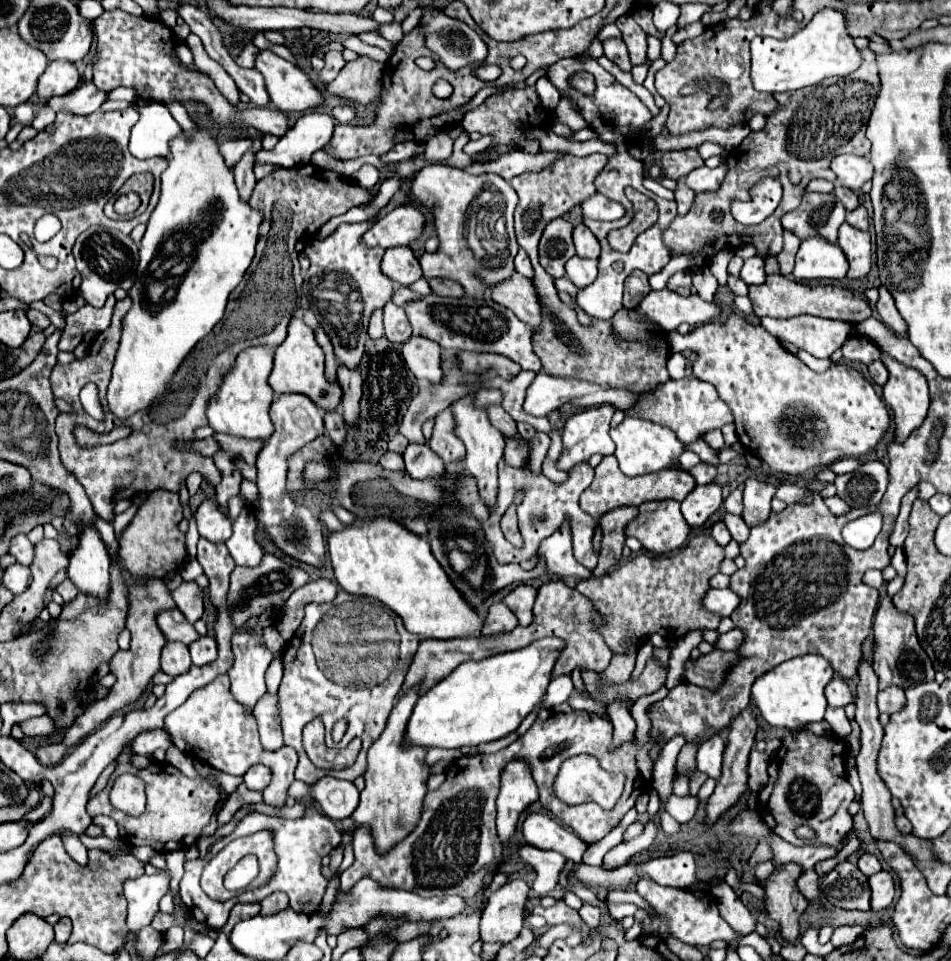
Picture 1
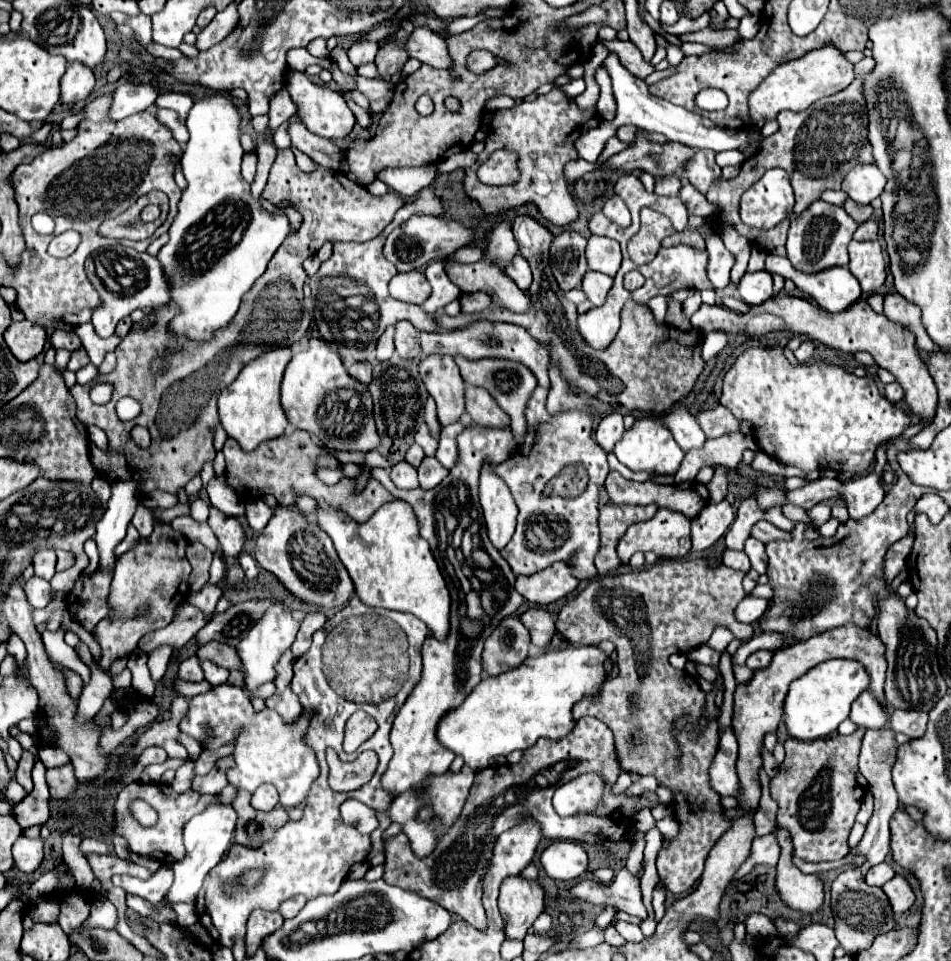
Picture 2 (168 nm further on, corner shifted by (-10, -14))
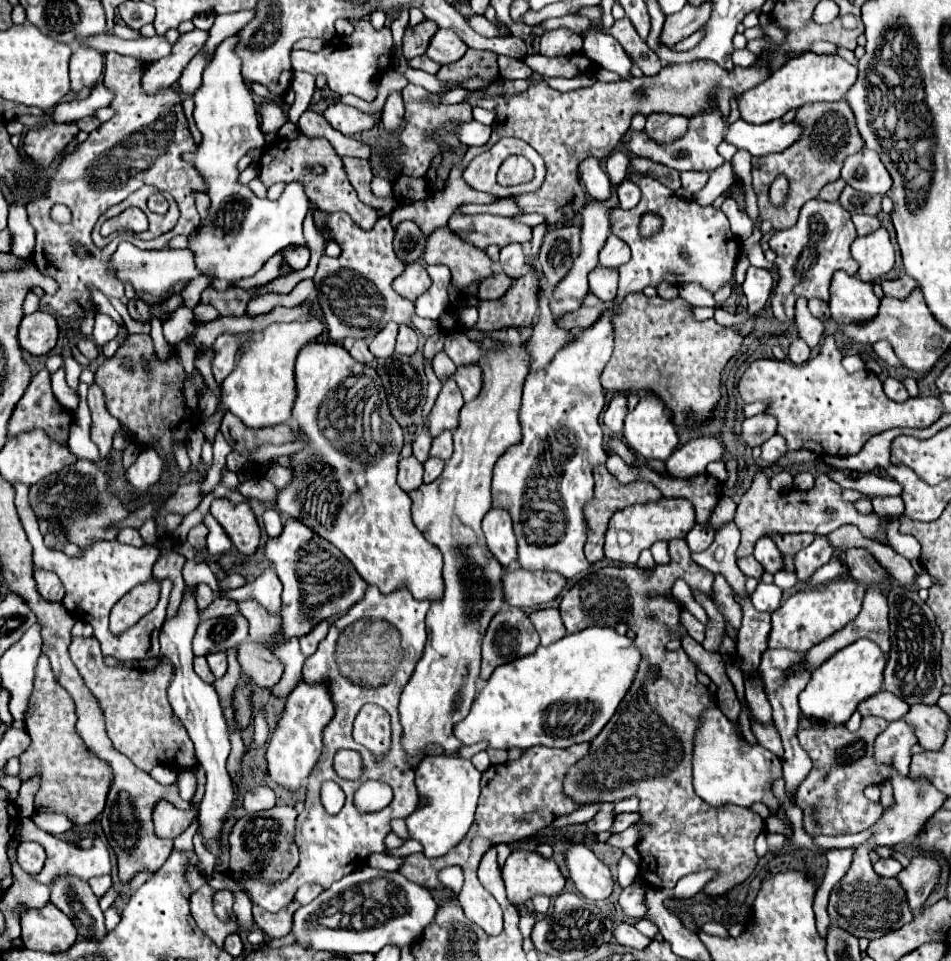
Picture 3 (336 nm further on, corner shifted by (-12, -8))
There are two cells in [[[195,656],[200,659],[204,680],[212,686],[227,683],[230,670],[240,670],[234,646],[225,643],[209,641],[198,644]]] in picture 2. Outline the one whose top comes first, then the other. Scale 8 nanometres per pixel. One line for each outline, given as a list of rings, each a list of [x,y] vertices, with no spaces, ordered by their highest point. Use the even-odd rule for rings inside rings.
[[[209,641],[198,644],[195,656],[200,659],[200,662],[208,660],[227,670],[240,670],[240,662],[236,658],[234,646],[225,643]]]
[[[205,660],[200,662],[201,668],[204,671],[204,680],[212,686],[227,683],[229,679],[229,671],[225,667],[219,667],[216,663]]]

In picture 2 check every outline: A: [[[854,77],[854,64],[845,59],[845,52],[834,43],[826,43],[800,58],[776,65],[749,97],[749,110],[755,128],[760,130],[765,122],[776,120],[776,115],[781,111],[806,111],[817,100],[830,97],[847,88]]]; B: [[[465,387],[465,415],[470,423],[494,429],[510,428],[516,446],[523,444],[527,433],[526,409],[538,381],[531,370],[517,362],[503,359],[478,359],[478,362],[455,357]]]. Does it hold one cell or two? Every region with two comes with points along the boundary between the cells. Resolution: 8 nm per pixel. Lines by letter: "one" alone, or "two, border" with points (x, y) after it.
A: one
B: two, border (466, 385), (471, 384), (484, 388), (510, 417), (510, 427)

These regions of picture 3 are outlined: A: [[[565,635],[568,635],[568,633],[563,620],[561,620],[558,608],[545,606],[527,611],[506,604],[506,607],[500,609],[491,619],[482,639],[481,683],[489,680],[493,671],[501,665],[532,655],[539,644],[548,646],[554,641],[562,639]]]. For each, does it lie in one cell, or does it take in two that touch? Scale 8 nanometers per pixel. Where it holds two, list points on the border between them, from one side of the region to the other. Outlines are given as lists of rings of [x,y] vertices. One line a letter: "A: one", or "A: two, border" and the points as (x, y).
A: two, border (529, 611), (529, 619), (538, 635), (540, 643)

